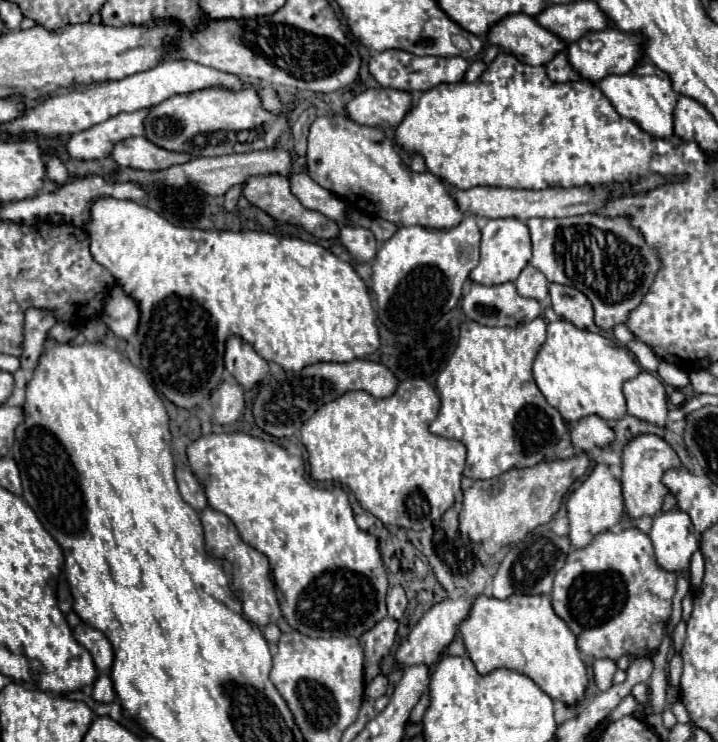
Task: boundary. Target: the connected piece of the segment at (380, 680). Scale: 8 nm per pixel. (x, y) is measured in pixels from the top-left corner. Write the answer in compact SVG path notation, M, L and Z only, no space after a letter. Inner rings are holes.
M380 674L374 682L370 682L370 684L366 686L366 696L368 696L370 700L376 700L376 698L380 698L380 696L386 694L386 688L388 688L388 678Z

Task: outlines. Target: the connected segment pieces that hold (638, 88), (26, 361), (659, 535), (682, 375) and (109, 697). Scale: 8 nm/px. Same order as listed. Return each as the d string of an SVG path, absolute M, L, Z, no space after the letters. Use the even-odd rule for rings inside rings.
M640 62L632 72L622 76L606 76L598 82L600 90L606 94L616 112L628 120L634 120L644 132L650 132L654 138L666 140L674 136L674 104L678 94L674 92L670 78L650 62Z
M28 308L24 316L24 340L22 340L22 354L20 366L24 372L32 372L38 364L38 358L44 350L44 340L48 330L56 324L54 312L42 308Z
M680 510L654 516L650 532L656 560L668 572L688 572L690 558L698 550L700 536L696 534L690 516Z
M662 362L660 368L658 368L658 374L660 374L660 378L662 378L666 384L670 384L670 386L674 386L674 388L684 388L684 386L688 384L688 378L686 378L688 374L686 374L684 370L676 368L674 364Z
M100 674L96 678L96 682L92 684L92 698L96 702L114 702L116 700L116 692L114 692L114 686L112 686L112 680L110 676L106 674Z

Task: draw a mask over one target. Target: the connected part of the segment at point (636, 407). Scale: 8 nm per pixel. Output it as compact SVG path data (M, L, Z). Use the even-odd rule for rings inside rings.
M640 372L636 378L624 382L624 396L630 416L646 420L654 426L666 424L666 390L656 376L652 376L650 372Z

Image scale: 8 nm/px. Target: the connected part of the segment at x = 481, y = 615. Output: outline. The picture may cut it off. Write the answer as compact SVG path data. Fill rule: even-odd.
M514 594L506 600L478 596L472 604L470 616L460 624L460 636L470 660L482 676L498 668L516 670L528 676L552 700L564 702L566 706L578 704L586 692L588 676L576 646L576 636L566 622L554 614L550 596L546 594Z

